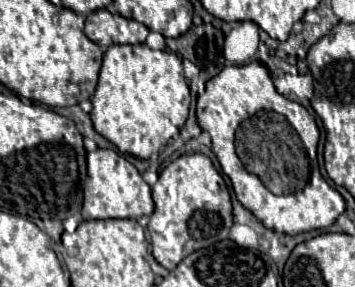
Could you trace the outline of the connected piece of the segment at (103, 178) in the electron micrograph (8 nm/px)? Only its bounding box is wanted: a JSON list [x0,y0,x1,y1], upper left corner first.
[82,148,154,218]

